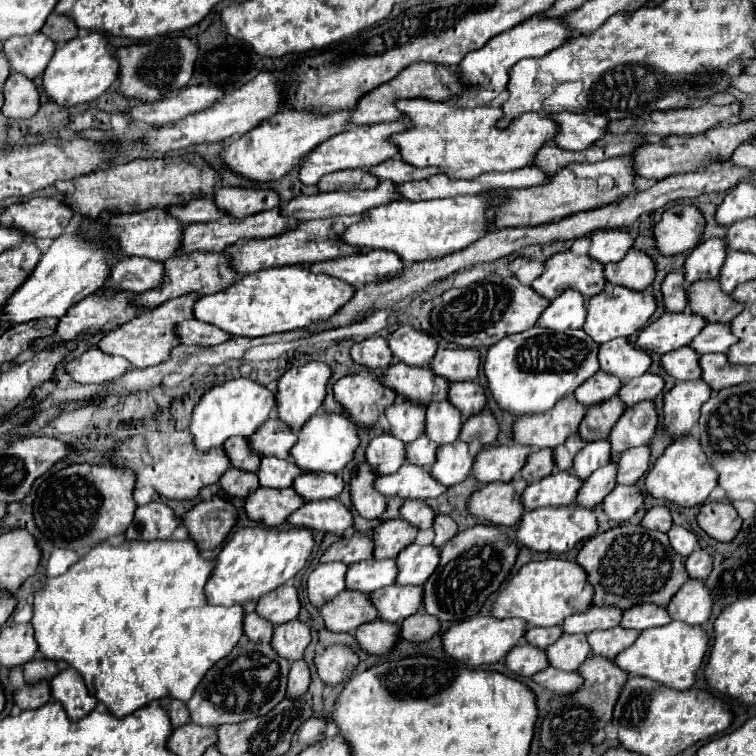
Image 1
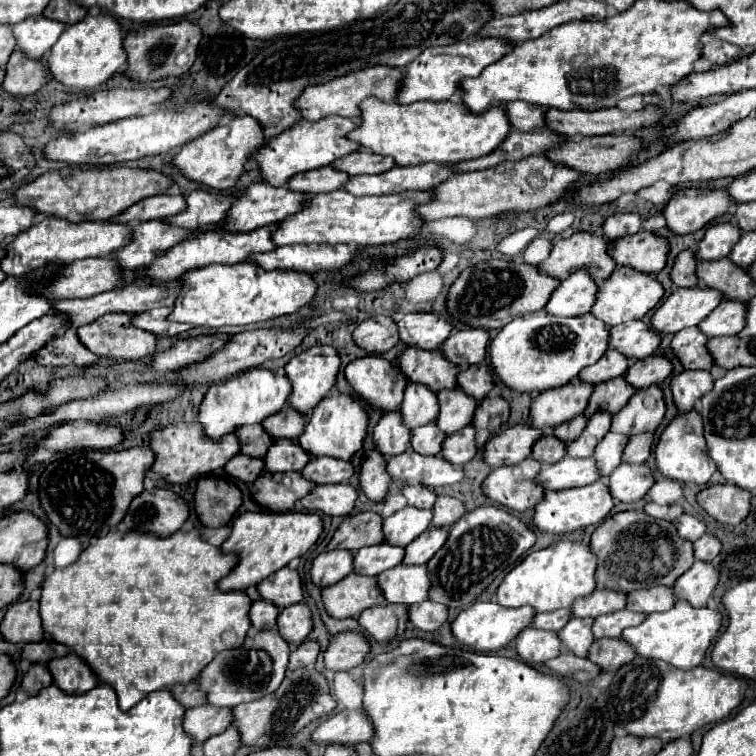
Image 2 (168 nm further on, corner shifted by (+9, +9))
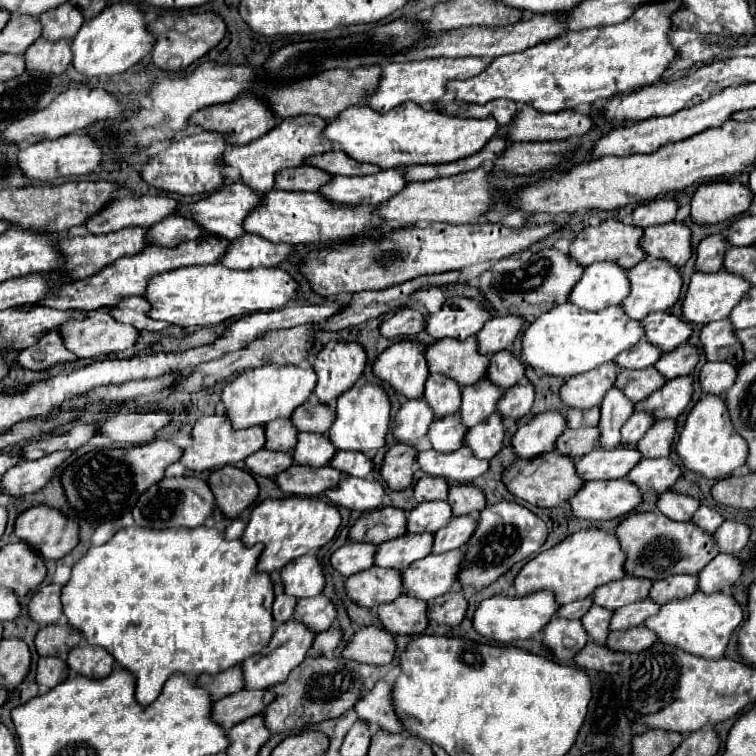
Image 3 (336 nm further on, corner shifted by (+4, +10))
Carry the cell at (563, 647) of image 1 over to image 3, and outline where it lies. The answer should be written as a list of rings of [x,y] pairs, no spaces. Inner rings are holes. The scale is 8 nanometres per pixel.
[[[593,605],[585,613],[581,623],[583,623],[583,629],[587,631],[587,635],[593,643],[605,645],[605,639],[607,639],[607,633],[609,633],[609,619],[611,619],[611,611],[597,607],[597,605]]]

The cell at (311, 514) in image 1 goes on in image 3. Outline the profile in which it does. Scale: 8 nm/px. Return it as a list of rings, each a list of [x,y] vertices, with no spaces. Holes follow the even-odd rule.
[[[343,477],[341,483],[325,491],[325,497],[349,511],[373,511],[385,499],[383,485],[379,481],[367,481],[359,477]]]

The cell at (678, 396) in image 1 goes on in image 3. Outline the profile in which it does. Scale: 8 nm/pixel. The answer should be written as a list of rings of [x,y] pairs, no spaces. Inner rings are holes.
[[[705,363],[697,381],[703,393],[721,395],[735,381],[735,367],[731,363]]]

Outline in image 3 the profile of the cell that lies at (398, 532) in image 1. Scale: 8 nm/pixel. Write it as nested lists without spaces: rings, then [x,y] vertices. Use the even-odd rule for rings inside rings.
[[[445,501],[419,503],[407,515],[407,533],[435,533],[451,519],[451,507]]]

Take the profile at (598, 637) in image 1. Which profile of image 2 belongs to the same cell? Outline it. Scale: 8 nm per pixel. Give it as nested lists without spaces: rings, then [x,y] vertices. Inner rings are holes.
[[[620,610],[620,612],[612,612],[612,614],[604,614],[598,616],[592,632],[594,638],[620,638],[622,630],[628,626],[636,626],[644,620],[646,616],[640,612],[632,612],[632,610]]]

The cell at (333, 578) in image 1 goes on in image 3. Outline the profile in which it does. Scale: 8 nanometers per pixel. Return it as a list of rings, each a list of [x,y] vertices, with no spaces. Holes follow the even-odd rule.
[[[345,543],[331,555],[331,567],[339,571],[343,577],[349,577],[373,567],[373,553],[375,553],[375,545]]]

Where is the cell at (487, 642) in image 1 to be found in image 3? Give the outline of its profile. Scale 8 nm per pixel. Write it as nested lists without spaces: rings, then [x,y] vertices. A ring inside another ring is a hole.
[[[539,591],[539,593],[531,593],[527,597],[521,599],[511,599],[511,597],[489,597],[485,601],[479,603],[475,615],[473,615],[473,627],[479,635],[483,635],[485,639],[491,639],[495,643],[513,643],[517,639],[529,639],[535,633],[541,633],[541,629],[551,621],[551,617],[555,615],[555,599],[553,593],[549,591]]]

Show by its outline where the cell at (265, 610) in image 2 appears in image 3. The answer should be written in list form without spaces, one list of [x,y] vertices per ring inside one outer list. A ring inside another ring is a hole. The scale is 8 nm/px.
[[[285,593],[275,599],[275,603],[273,603],[273,619],[275,619],[277,625],[285,623],[285,621],[289,621],[293,617],[295,603],[297,603],[297,599],[295,597],[287,597]]]

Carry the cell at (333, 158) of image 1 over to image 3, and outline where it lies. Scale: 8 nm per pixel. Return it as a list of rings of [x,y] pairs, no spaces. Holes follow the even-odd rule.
[[[299,115],[283,119],[281,125],[277,125],[271,133],[267,133],[267,137],[261,137],[259,141],[251,141],[247,145],[233,145],[231,149],[227,149],[227,157],[223,159],[223,163],[237,167],[241,171],[241,179],[245,185],[253,187],[255,191],[269,193],[271,187],[275,185],[275,175],[281,169],[305,165],[309,157],[333,149],[333,143],[323,137],[327,123],[329,121],[319,115]]]

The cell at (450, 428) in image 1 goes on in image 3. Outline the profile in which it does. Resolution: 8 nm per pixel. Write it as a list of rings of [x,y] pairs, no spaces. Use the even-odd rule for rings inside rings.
[[[481,379],[479,383],[475,383],[471,387],[463,387],[461,407],[459,407],[461,423],[469,429],[469,427],[475,427],[477,423],[485,421],[495,411],[497,399],[501,395],[503,395],[503,391],[487,379]]]

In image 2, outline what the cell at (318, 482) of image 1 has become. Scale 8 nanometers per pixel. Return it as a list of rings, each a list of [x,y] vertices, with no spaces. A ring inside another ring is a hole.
[[[310,458],[310,462],[302,470],[302,476],[314,484],[348,482],[352,474],[354,466],[346,460],[336,460],[336,458]]]

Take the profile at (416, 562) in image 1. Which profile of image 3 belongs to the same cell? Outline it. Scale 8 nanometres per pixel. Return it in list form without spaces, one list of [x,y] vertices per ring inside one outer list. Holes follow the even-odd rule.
[[[469,515],[453,517],[451,523],[443,529],[439,529],[433,537],[433,551],[431,553],[447,553],[451,549],[459,549],[467,543],[467,537],[475,531],[475,519]]]

